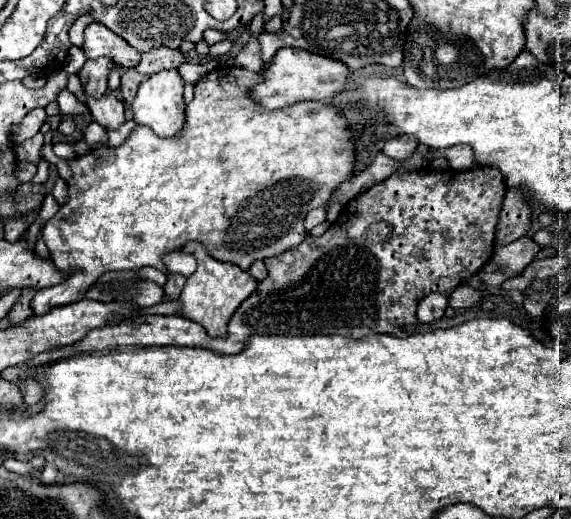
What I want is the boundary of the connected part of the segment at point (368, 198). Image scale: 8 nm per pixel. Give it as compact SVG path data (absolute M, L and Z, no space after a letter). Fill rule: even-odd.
M474 166L470 170L436 170L436 168L420 168L420 170L396 170L386 180L370 186L354 200L350 200L340 218L320 236L306 236L304 242L296 248L284 250L280 256L272 256L264 260L268 268L268 276L258 284L256 292L242 302L228 324L226 338L208 338L200 324L186 320L182 316L138 316L118 324L108 324L104 328L94 328L84 336L84 340L54 348L52 352L44 352L34 356L28 366L48 366L62 358L72 358L76 354L92 354L100 350L112 350L118 346L198 346L208 348L220 354L236 354L244 350L248 338L254 334L338 334L346 338L364 338L368 334L392 334L398 326L416 324L416 308L422 298L432 292L442 292L450 296L462 282L476 276L484 264L494 254L494 230L498 224L498 214L502 208L502 200L506 194L504 176L498 168ZM374 222L388 222L394 232L382 244L374 244L364 236L366 228Z

